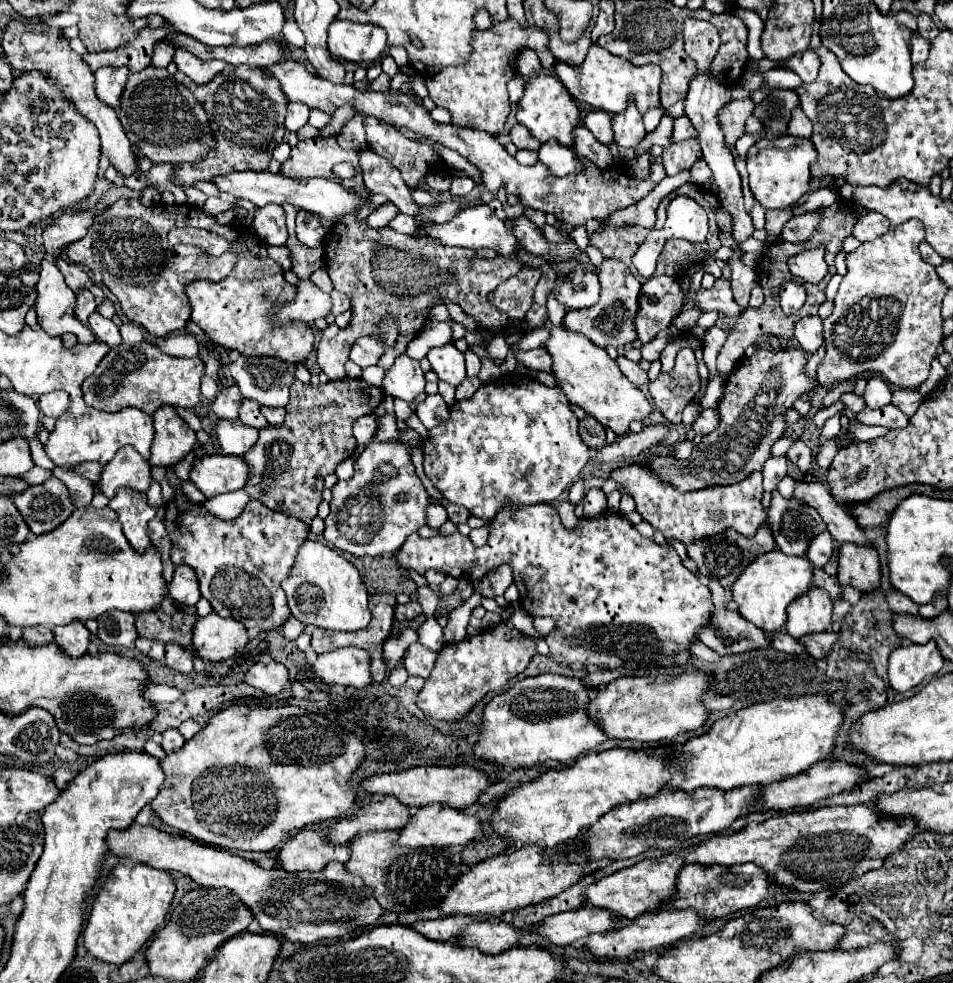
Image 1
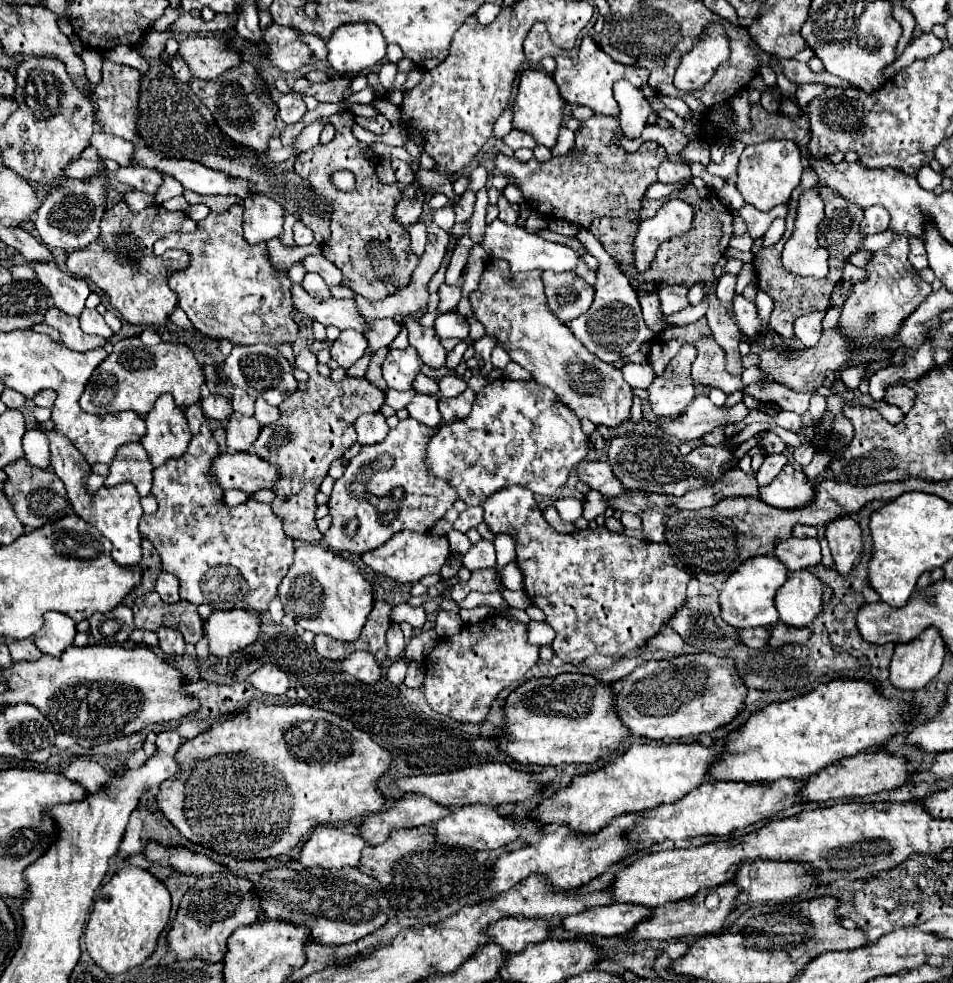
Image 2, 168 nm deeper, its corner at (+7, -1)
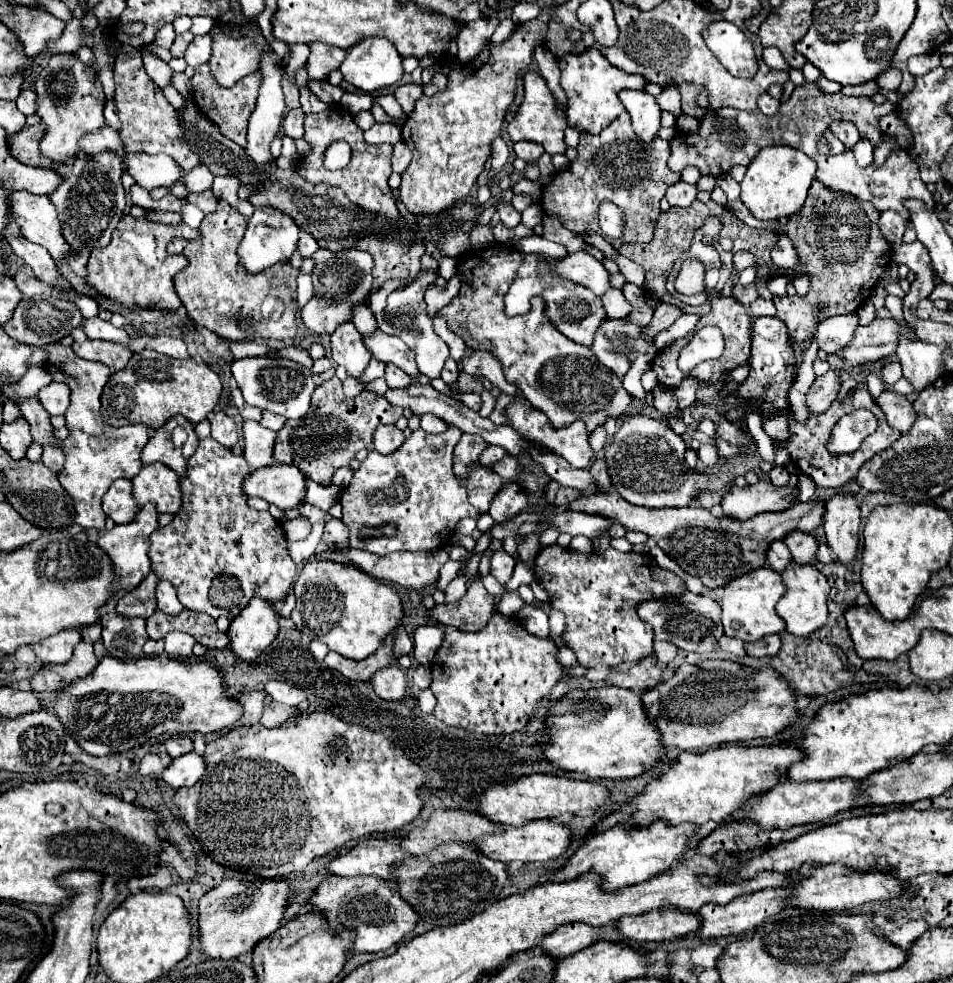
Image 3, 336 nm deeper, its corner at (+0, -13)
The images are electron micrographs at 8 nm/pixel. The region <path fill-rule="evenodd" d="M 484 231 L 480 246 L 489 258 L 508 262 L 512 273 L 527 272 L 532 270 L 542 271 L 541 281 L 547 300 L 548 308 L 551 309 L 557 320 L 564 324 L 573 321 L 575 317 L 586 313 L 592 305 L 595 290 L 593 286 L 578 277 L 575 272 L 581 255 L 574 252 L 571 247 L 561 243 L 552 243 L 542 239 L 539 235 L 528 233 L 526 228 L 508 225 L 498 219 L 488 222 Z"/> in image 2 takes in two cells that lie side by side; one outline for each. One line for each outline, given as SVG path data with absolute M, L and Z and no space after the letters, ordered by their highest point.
M498 219L487 224L483 239L479 245L483 247L484 252L489 255L490 259L495 258L495 260L508 262L512 273L527 272L536 269L542 272L547 270L556 273L575 272L581 255L574 252L571 247L558 242L552 243L546 239L542 239L539 235L528 233L526 228L508 225L500 222Z
M543 271L541 281L548 308L564 324L586 313L592 305L595 290L576 272Z

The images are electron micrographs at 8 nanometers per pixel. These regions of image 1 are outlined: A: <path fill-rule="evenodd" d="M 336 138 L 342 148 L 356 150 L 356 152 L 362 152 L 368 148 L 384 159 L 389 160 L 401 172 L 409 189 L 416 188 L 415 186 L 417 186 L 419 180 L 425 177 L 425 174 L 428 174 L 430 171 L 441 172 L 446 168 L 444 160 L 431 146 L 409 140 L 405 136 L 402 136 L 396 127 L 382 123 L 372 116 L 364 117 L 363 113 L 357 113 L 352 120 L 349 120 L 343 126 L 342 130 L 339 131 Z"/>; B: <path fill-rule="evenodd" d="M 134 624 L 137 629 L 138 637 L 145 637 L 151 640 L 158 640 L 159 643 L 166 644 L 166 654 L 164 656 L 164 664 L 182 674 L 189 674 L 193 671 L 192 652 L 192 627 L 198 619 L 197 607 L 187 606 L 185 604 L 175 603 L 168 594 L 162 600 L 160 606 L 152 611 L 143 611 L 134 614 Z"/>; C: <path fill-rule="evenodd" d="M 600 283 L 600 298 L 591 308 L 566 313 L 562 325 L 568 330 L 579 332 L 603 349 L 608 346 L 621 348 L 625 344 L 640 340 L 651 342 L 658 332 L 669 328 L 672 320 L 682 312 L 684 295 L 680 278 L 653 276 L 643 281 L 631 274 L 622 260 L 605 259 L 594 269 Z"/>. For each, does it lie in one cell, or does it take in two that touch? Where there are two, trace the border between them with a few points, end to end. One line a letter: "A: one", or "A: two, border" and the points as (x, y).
A: two, border (364, 117), (362, 125), (367, 147)
B: two, border (166, 645), (171, 641), (190, 648)
C: two, border (643, 281), (638, 297), (638, 309), (633, 322), (635, 335), (638, 338)

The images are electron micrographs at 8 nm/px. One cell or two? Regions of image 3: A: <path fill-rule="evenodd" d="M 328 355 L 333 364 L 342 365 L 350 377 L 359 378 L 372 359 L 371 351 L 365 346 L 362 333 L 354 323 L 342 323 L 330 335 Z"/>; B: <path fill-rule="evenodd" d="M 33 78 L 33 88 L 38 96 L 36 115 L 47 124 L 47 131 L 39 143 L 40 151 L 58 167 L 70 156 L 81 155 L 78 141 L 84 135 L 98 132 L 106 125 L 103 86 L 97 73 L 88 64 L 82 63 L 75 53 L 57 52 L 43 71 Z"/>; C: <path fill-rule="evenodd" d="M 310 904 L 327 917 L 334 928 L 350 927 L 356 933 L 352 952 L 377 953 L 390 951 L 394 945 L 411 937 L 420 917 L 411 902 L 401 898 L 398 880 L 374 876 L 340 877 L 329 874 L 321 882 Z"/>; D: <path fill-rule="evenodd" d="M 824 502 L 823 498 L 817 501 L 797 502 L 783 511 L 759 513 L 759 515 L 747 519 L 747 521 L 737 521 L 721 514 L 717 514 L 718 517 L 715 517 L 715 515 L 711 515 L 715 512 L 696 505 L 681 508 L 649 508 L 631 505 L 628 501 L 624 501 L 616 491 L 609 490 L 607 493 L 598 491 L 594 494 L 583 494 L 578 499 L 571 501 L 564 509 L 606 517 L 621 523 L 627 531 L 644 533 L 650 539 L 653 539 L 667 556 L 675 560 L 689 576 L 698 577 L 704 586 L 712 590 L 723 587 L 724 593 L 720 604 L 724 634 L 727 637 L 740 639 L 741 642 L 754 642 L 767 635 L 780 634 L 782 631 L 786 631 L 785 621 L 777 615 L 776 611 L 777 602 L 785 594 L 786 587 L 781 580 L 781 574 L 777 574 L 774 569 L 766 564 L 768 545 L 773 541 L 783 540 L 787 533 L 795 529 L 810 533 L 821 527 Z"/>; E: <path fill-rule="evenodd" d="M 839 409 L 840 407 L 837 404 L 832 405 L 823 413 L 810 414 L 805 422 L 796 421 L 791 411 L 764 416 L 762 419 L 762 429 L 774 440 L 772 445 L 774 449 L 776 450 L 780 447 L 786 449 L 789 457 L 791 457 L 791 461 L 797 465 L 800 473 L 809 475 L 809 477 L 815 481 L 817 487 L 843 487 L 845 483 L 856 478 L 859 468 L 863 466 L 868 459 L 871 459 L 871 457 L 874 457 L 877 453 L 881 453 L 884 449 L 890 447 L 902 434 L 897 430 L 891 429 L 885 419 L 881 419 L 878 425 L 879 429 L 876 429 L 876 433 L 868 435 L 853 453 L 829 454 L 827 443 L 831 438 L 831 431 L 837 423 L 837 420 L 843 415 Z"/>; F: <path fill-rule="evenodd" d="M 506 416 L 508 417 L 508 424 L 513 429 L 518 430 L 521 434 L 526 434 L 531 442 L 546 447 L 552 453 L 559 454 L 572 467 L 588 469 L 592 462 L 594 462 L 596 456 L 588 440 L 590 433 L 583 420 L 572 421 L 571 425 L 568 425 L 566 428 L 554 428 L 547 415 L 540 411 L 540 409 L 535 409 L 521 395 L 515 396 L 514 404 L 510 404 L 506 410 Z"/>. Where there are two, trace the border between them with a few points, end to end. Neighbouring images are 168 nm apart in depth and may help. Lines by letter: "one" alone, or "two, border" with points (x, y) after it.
A: one
B: one
C: one
D: two, border (766, 565), (758, 566), (736, 576), (724, 587)
E: two, border (790, 413), (787, 418), (788, 436), (782, 440), (774, 440)
F: one

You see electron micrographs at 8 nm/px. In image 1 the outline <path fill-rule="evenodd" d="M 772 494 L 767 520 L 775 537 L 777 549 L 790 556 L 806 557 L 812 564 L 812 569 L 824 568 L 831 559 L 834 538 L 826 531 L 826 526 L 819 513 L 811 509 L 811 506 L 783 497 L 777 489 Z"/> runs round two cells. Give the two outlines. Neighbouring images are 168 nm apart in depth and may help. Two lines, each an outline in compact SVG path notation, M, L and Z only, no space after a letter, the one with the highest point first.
M777 489L772 494L767 520L776 547L783 554L802 557L813 538L826 531L826 526L811 506L785 498Z
M827 531L821 532L821 534L813 538L809 549L804 555L812 564L812 569L822 569L829 562L834 550L833 540L834 538Z

